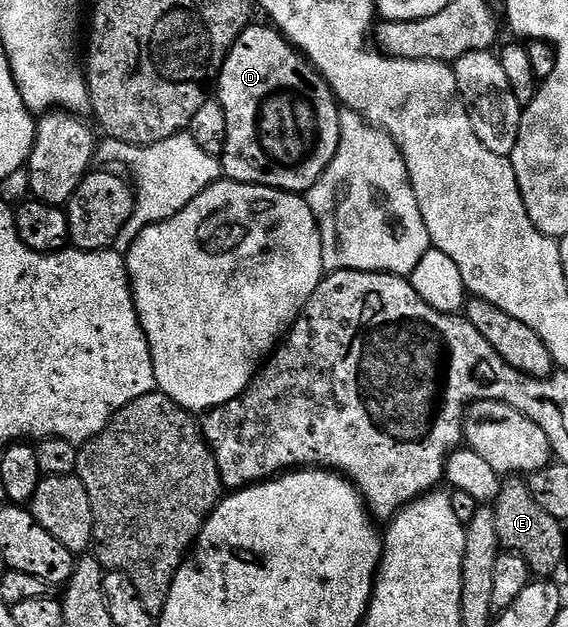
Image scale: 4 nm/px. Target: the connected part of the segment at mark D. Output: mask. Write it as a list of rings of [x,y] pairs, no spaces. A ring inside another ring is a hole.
[[[250,23],[249,27],[243,30],[243,34],[239,34],[235,46],[229,51],[227,58],[223,62],[223,70],[218,76],[215,85],[216,99],[220,100],[223,110],[227,114],[227,146],[219,159],[224,175],[235,182],[240,184],[262,184],[268,188],[279,188],[282,192],[305,194],[315,186],[315,182],[319,182],[319,178],[327,170],[331,158],[335,158],[335,150],[339,146],[339,138],[341,137],[339,101],[334,96],[333,91],[330,90],[327,81],[322,78],[321,73],[276,28],[268,23],[265,23],[266,25],[257,23]]]

